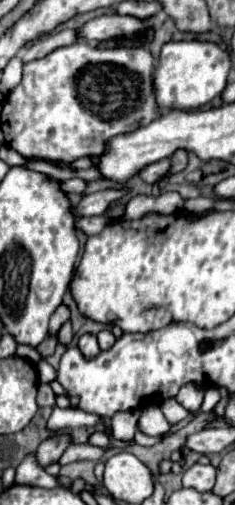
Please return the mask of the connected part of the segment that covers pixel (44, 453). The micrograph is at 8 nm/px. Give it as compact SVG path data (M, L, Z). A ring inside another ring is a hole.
M56 433L56 435L48 437L48 439L42 441L40 447L36 449L38 463L40 463L42 467L46 467L46 465L50 465L50 463L56 463L70 443L72 443L72 435L68 435L68 433L60 433L60 435Z

